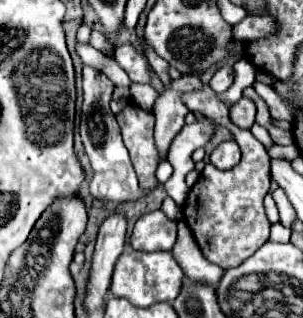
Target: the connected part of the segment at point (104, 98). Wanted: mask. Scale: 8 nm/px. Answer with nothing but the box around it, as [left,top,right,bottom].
[81,65,149,201]

